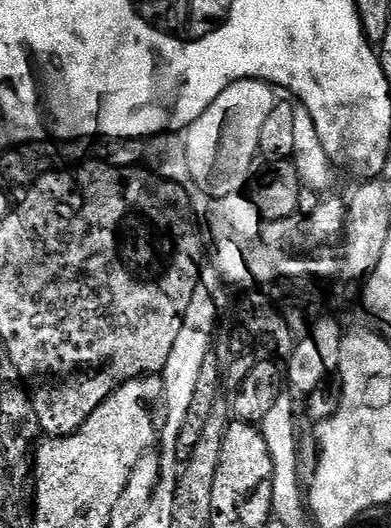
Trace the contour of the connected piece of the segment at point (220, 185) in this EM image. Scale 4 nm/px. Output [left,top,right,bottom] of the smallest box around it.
[182,79,278,199]

